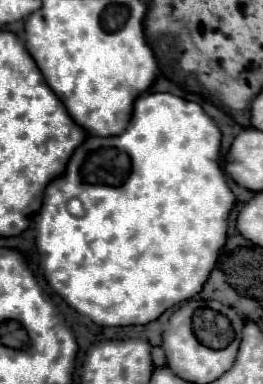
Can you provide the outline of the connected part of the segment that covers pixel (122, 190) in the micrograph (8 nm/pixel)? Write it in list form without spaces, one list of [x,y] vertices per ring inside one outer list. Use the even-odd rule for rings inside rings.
[[[149,93],[141,95],[135,105],[133,105],[133,115],[131,121],[125,129],[125,133],[115,135],[115,137],[87,137],[81,147],[73,153],[73,159],[67,163],[65,175],[53,179],[49,187],[45,189],[45,203],[41,205],[41,211],[33,215],[33,225],[37,231],[35,245],[37,253],[41,257],[41,269],[45,277],[55,285],[55,291],[63,297],[63,301],[73,307],[77,313],[89,317],[93,323],[101,327],[127,327],[127,325],[147,325],[149,321],[155,321],[161,313],[165,313],[169,307],[191,299],[197,295],[207,281],[211,269],[217,263],[217,257],[225,245],[227,237],[227,217],[233,207],[233,193],[223,177],[223,171],[219,167],[219,147],[221,147],[221,131],[213,123],[211,117],[205,115],[205,111],[191,101],[185,101],[181,97],[175,97],[171,93]],[[77,197],[83,203],[85,215],[83,217],[73,217],[67,211],[67,201]]]

